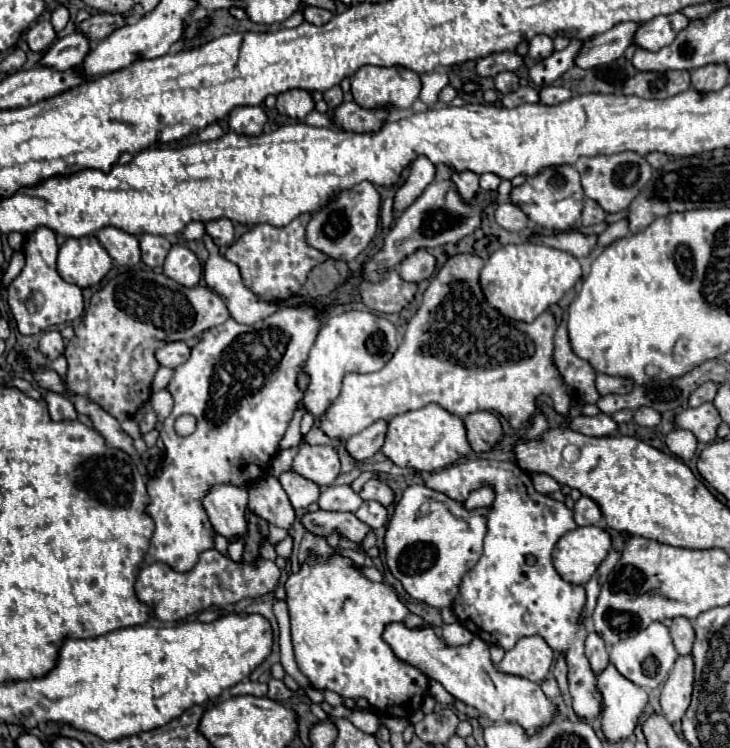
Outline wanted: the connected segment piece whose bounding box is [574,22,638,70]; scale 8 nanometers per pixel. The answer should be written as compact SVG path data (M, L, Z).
M636 22L616 24L612 30L582 42L582 48L578 50L578 54L574 58L576 66L590 70L590 68L596 68L596 66L616 62L626 52L626 48L630 46L632 34L636 32L636 28L638 28Z

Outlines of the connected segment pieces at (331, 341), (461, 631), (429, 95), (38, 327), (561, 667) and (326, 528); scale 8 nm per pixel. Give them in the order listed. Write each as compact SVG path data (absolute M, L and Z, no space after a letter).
M350 310L342 314L332 314L326 318L310 350L310 356L304 364L304 372L310 374L310 384L306 388L306 396L302 404L316 418L312 430L306 436L310 444L334 444L336 446L336 440L330 440L328 436L324 436L324 432L320 432L318 418L326 412L332 400L336 400L336 396L340 394L340 384L342 384L344 374L346 372L376 372L392 358L396 348L398 348L396 328L384 316L378 316L374 312Z
M456 622L456 624L444 624L442 626L442 638L450 646L462 646L462 644L468 644L474 636L472 636L472 632L468 632L468 628L464 628L462 624Z
M432 72L422 76L422 92L420 92L420 100L428 106L428 108L436 108L438 106L438 94L444 86L448 86L450 80L444 72Z
M38 228L36 232L28 234L24 240L24 254L26 254L26 266L8 286L8 306L16 318L20 334L24 336L38 334L48 326L58 326L80 318L84 312L82 290L76 288L76 284L64 282L56 270L56 258L58 258L56 234L50 228Z
M560 654L560 658L558 658L558 662L554 664L554 670L552 670L552 674L554 674L554 678L556 678L556 682L558 682L558 686L560 686L560 692L562 692L562 696L566 696L568 694L568 682L566 682L566 660L564 660L564 656Z
M326 510L304 512L300 522L306 528L306 532L314 536L328 538L330 534L336 532L340 534L340 538L348 538L352 542L362 542L364 536L372 530L364 522L360 522L352 512L326 512Z

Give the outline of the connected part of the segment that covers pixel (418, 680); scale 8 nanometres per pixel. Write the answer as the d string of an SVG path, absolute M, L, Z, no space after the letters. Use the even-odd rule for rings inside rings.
M316 556L308 558L308 562L302 564L300 572L288 576L286 594L288 594L286 604L290 612L296 664L300 672L310 680L312 688L328 688L342 696L350 694L352 698L366 698L374 712L394 718L410 718L412 710L418 710L422 706L424 696L428 692L428 678L414 666L400 662L390 650L390 646L382 640L382 630L388 622L404 622L410 628L416 628L422 626L422 620L414 616L398 600L396 592L390 586L366 580L356 570L352 560L344 556L328 556L328 558Z

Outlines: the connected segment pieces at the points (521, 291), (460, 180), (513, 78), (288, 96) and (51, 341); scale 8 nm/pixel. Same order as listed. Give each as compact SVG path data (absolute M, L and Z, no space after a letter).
M508 244L500 250L496 250L484 264L480 272L480 284L484 288L486 300L500 310L500 314L532 322L536 316L540 316L544 310L548 310L552 304L556 304L574 284L582 278L580 262L562 250L548 248L544 244Z
M462 172L462 174L452 174L450 180L456 184L460 198L464 204L470 204L472 198L478 194L478 176L472 172Z
M502 72L502 74L498 74L494 78L494 84L496 84L498 92L502 92L502 94L510 94L510 92L518 90L518 86L520 86L518 84L518 76L514 72Z
M288 90L278 94L276 108L280 114L286 114L296 120L304 120L306 114L314 110L314 100L306 90Z
M46 330L40 338L40 352L48 356L48 360L56 360L64 352L64 340L58 330Z

